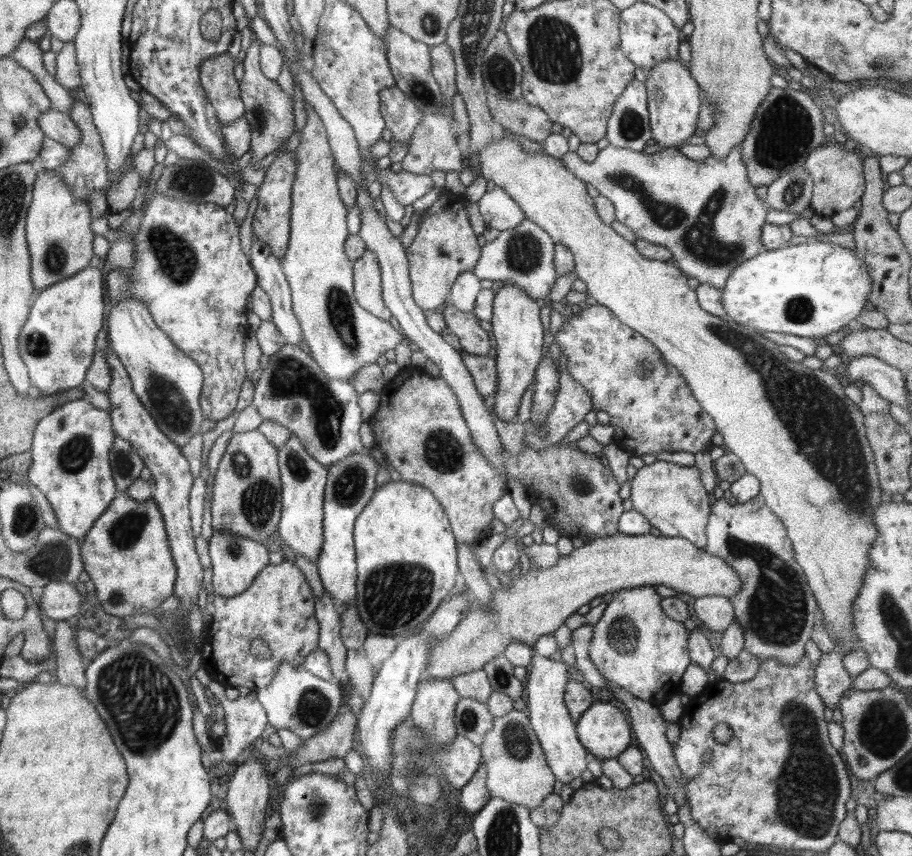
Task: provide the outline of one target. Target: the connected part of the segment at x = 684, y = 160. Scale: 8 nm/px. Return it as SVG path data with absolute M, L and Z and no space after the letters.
M609 145L606 146L604 150L598 152L598 156L594 162L585 162L575 152L570 151L563 154L560 161L562 161L564 167L566 167L568 171L572 172L579 180L582 180L585 184L591 184L596 188L596 190L598 190L600 195L611 200L611 203L615 208L616 220L622 222L622 224L626 224L626 226L628 226L628 228L630 228L634 233L636 239L646 240L646 242L650 242L650 244L656 244L666 248L670 253L672 253L675 265L685 275L696 278L696 280L699 280L702 284L711 284L714 288L718 289L724 288L734 268L739 264L746 262L746 260L750 260L750 257L766 251L766 248L762 245L761 233L769 209L766 202L756 195L756 187L748 181L748 172L746 166L742 163L740 145L732 149L730 154L728 154L724 160L717 160L710 156L704 161L692 161L681 153L678 148L662 149L654 154L644 154L643 152L636 152L626 148L617 148L616 146Z

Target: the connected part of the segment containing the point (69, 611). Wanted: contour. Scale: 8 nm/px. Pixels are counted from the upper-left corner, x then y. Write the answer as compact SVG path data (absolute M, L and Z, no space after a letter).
M58 582L44 587L42 604L39 608L48 618L54 621L66 621L78 616L83 598L74 585L68 582Z

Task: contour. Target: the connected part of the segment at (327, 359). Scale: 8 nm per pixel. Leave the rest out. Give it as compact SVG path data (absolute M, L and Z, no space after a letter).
M306 105L308 116L306 126L301 131L302 141L295 150L296 176L291 192L291 221L287 253L281 258L282 270L289 282L292 308L299 320L304 342L308 344L310 356L317 362L330 381L352 382L359 368L376 363L380 354L395 349L406 335L401 335L389 321L383 321L364 310L356 300L353 291L353 261L345 253L344 242L348 239L347 206L342 202L336 181L334 158L329 146L327 132L314 109Z

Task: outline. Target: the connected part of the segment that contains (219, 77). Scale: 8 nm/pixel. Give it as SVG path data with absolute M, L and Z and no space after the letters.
M223 52L206 59L199 68L201 85L222 125L245 115L239 82L234 77L236 62L230 53Z

